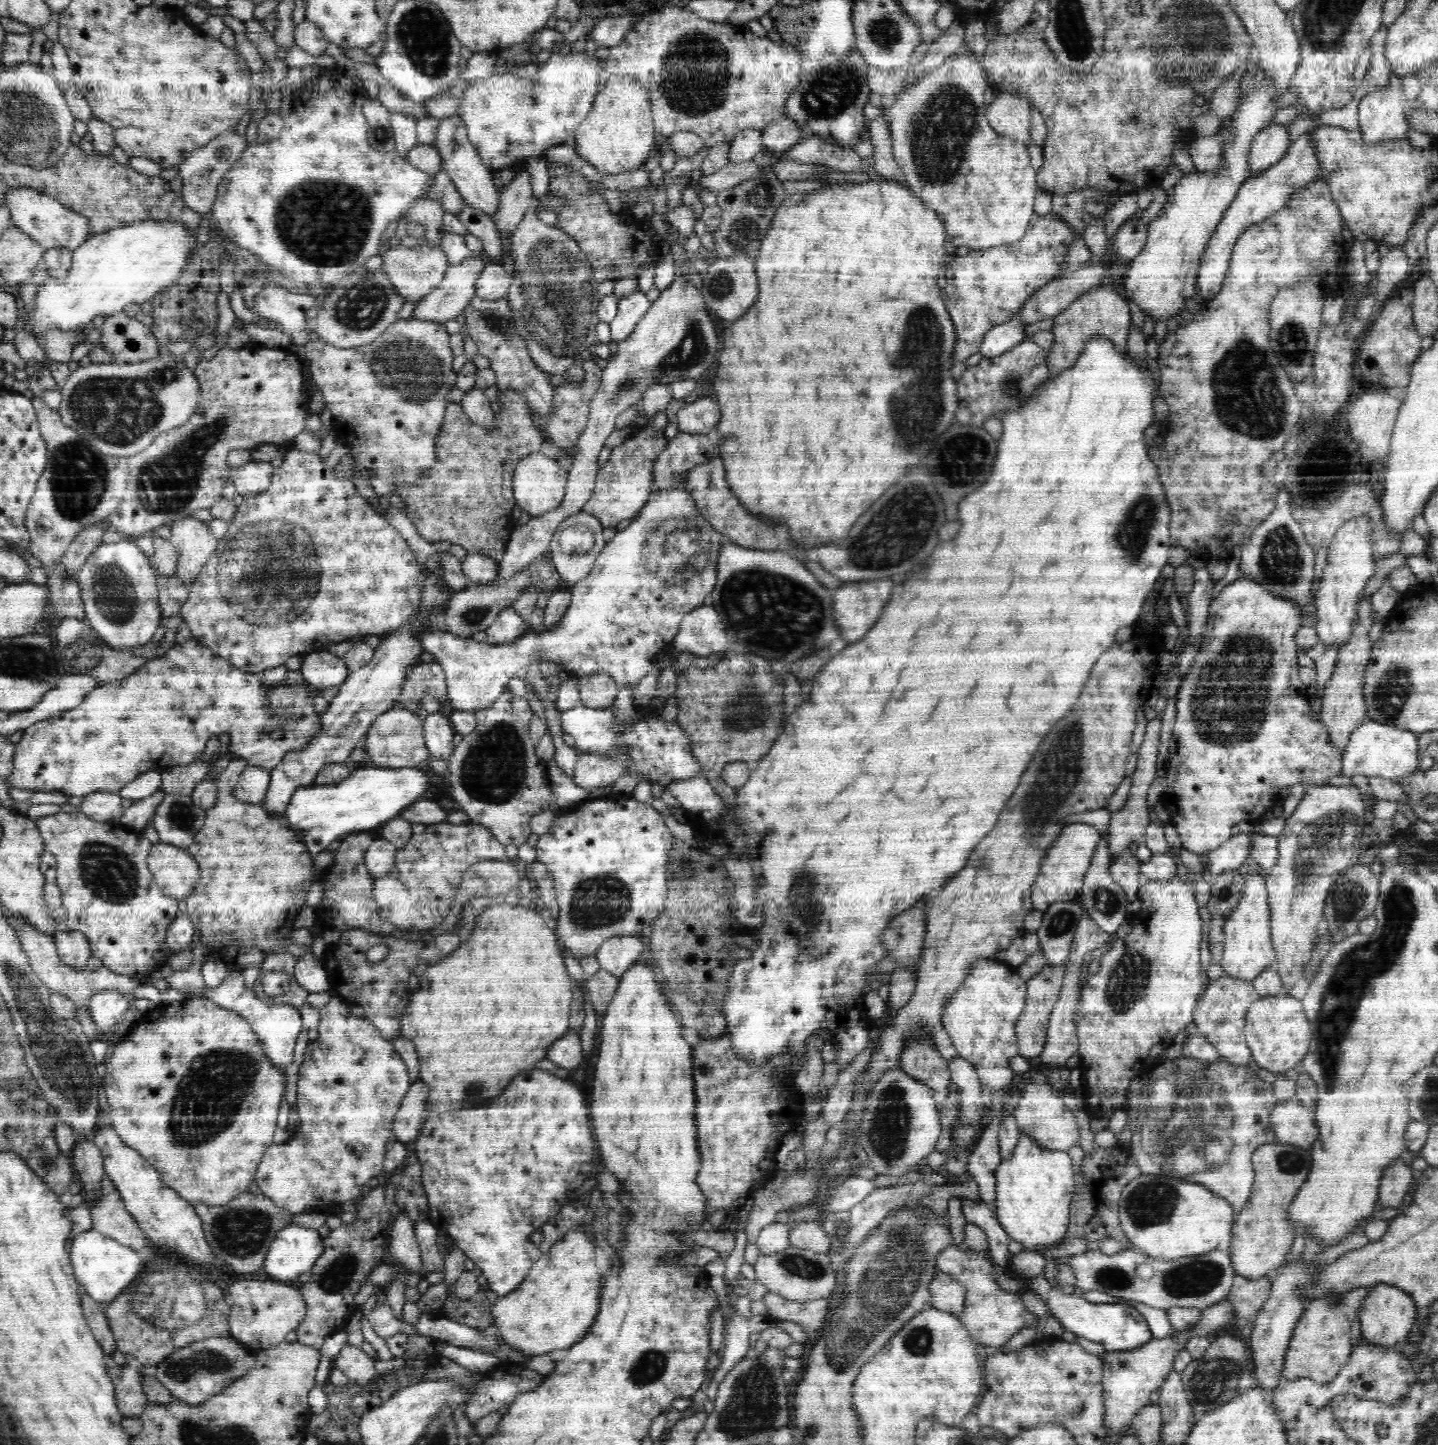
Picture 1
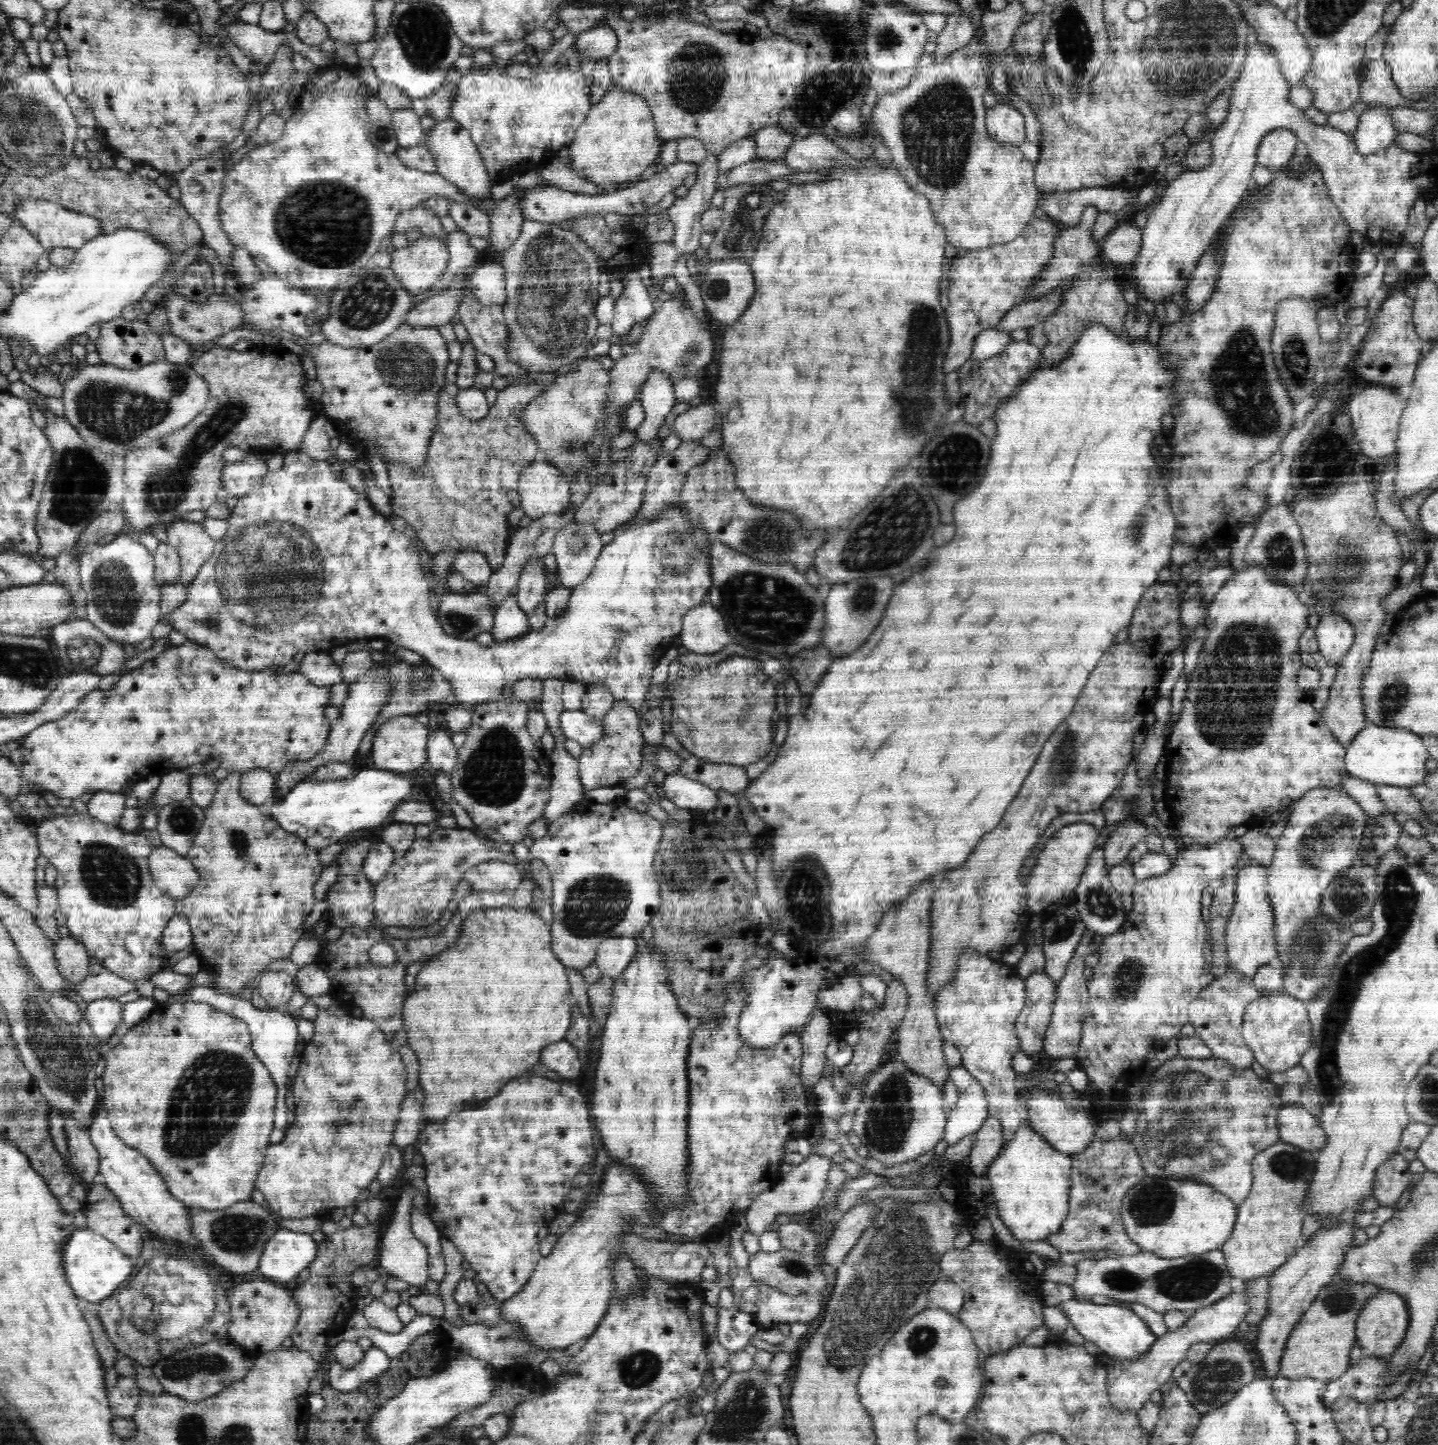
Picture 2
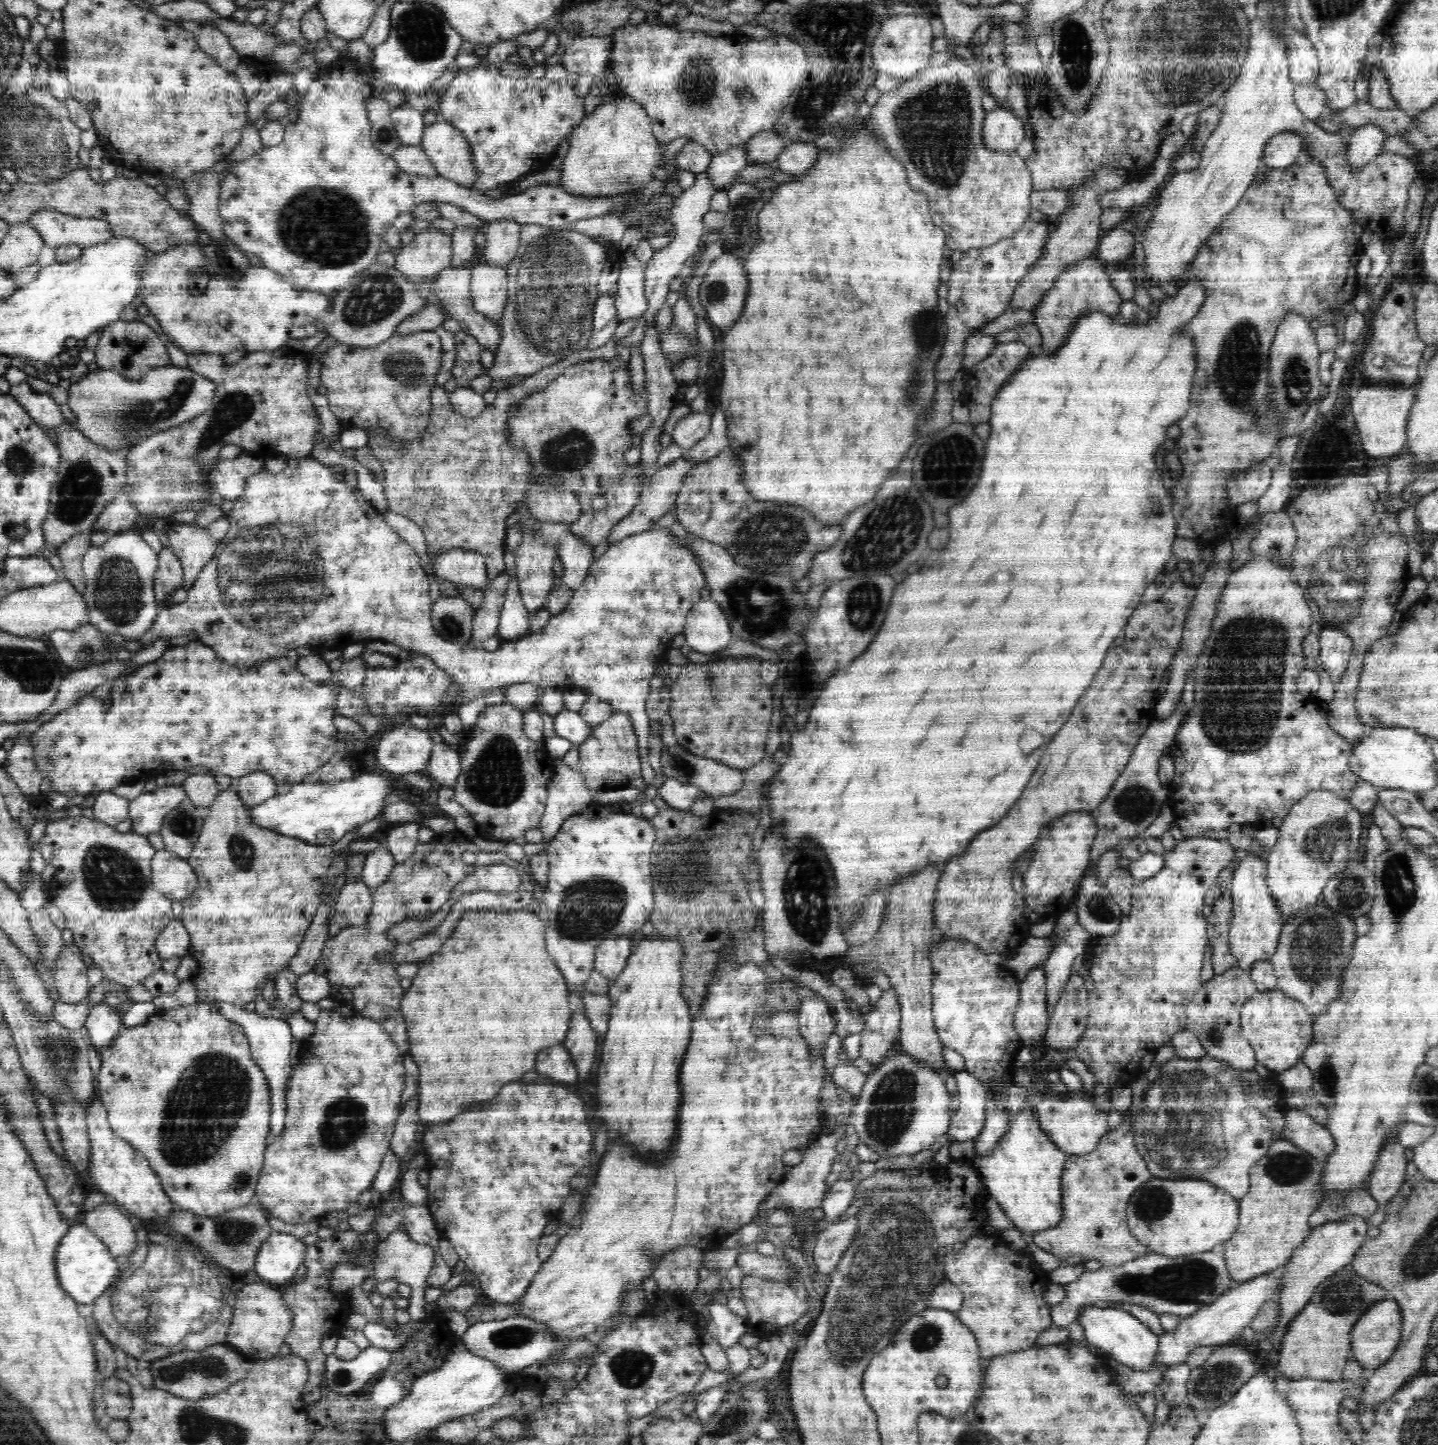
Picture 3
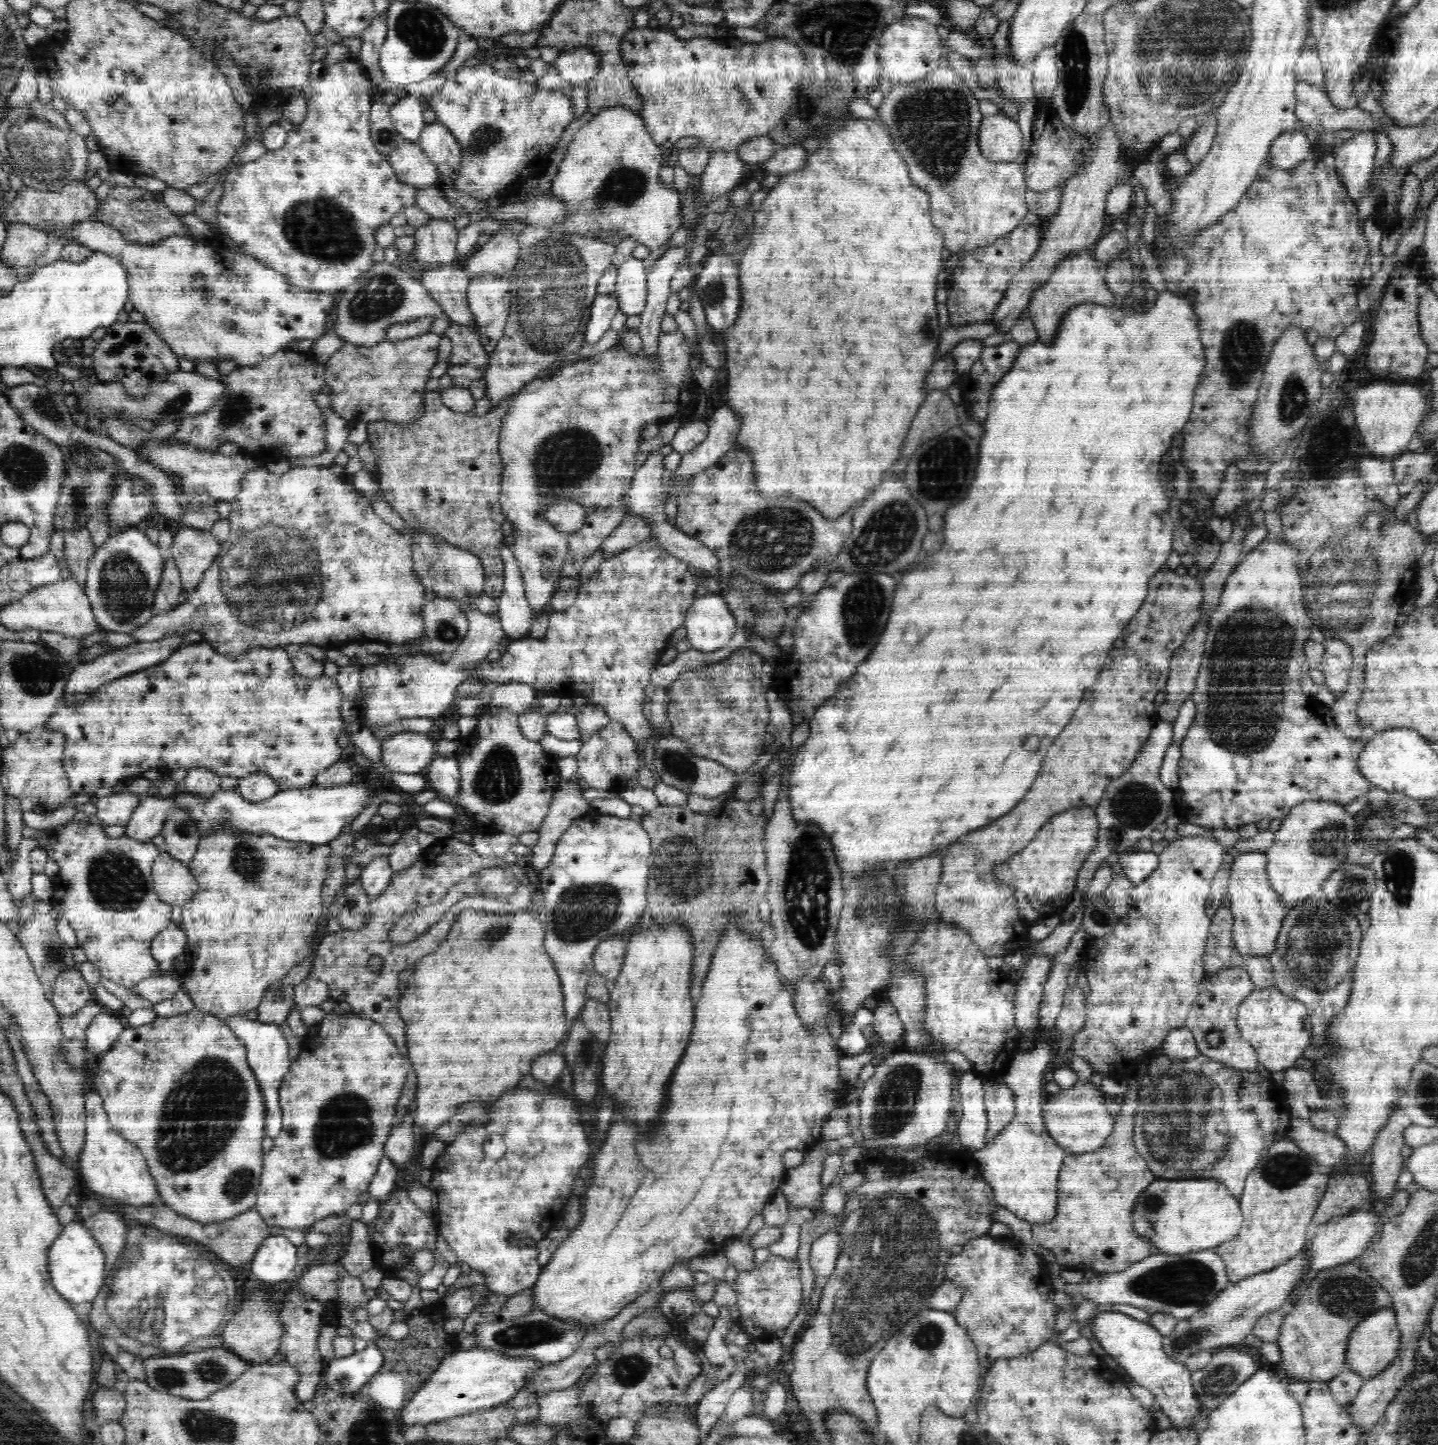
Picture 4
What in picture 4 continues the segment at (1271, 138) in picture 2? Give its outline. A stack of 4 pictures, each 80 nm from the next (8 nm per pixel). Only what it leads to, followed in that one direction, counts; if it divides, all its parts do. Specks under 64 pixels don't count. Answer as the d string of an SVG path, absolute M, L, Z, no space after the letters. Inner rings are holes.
M1292 130L1278 136L1265 162L1284 170L1298 167L1313 152L1314 141L1304 132Z

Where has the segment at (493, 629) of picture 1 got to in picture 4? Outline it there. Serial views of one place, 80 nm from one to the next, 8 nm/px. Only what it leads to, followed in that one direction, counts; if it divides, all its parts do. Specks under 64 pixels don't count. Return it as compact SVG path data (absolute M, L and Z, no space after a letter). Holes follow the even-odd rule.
M500 547L499 555L503 560L503 592L497 600L501 626L506 636L525 638L536 613L526 599L524 577L511 547Z

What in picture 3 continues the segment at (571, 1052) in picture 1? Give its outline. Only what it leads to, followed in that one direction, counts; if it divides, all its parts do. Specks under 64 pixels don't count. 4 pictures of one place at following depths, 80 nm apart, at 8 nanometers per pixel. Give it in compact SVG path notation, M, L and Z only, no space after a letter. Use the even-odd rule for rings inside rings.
M562 1043L540 1052L536 1058L536 1072L559 1084L574 1084L579 1076L570 1053Z

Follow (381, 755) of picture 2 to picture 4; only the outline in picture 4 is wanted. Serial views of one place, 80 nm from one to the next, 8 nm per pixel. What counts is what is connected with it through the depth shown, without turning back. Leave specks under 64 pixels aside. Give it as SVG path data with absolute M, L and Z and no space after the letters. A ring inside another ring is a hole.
M402 732L382 742L382 764L388 771L418 774L426 771L437 752L435 741L428 734Z

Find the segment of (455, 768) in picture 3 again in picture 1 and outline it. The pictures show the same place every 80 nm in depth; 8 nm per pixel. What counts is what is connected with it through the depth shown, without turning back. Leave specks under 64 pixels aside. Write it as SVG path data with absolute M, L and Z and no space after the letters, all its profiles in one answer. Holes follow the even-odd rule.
M432 712L423 720L423 728L425 744L432 758L449 762L456 746L453 743L456 733L450 718L439 712Z

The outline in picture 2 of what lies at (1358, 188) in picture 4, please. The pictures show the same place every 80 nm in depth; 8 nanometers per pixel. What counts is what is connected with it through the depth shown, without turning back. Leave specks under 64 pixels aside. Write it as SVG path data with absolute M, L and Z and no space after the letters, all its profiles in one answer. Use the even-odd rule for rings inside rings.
M1366 105L1359 116L1359 126L1353 134L1356 138L1356 152L1360 156L1389 148L1398 136L1395 122L1392 121L1392 106Z

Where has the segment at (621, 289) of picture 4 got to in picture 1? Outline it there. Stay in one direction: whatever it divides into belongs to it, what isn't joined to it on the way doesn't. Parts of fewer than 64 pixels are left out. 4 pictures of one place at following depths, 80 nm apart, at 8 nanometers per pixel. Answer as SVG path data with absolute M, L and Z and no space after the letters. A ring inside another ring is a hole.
M638 287L629 296L620 298L616 316L609 322L612 328L612 340L614 342L626 340L650 306L652 299Z

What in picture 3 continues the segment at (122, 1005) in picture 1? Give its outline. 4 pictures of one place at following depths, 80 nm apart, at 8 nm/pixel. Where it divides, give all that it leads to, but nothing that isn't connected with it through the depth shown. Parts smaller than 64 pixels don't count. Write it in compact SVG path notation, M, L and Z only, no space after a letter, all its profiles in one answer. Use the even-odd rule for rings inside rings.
M102 1001L90 1007L84 1034L94 1048L101 1050L113 1044L121 1027L122 1017L118 1013L118 1008L111 1007Z

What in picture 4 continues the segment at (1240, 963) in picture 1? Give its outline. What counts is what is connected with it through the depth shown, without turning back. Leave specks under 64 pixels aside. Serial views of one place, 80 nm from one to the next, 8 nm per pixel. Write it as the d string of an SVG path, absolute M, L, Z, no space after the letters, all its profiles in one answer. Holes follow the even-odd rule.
M1262 851L1235 853L1235 860L1228 872L1227 893L1230 896L1234 917L1232 940L1236 951L1246 959L1250 955L1268 956L1275 950L1277 938L1288 908L1280 895L1272 889L1267 873L1267 856Z

